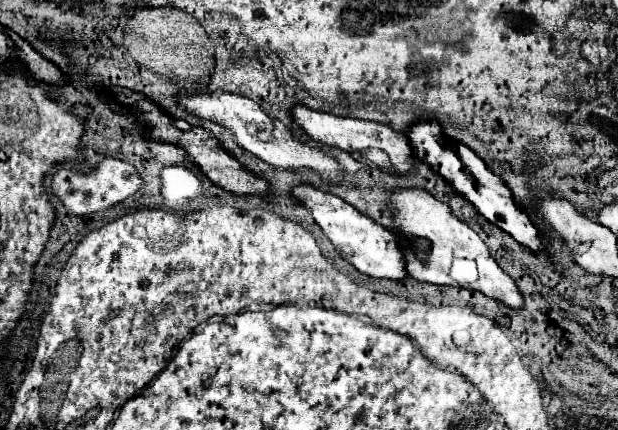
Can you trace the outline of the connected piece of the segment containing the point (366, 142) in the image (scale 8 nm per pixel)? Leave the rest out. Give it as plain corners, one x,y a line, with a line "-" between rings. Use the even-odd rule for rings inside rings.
294,106
292,108
292,116
294,120
298,122
298,126
310,136
314,138
316,142
322,142
322,144
328,144
328,146
336,146
340,150
346,150
348,154
354,156
354,160
362,162
362,164
368,164
368,166
376,166
370,158
368,158
368,152
370,150
382,150
386,152
388,160
394,164
396,170
400,170
402,174
410,172
416,164
418,164
418,158
414,158
412,154
412,148
410,148
410,140
406,134
400,134
400,132
394,132
390,126
386,124
380,124
380,122
368,122
368,120
358,120
358,118
346,118
346,116
334,116
334,114
326,114
326,112
316,112
316,110
310,110
306,106

